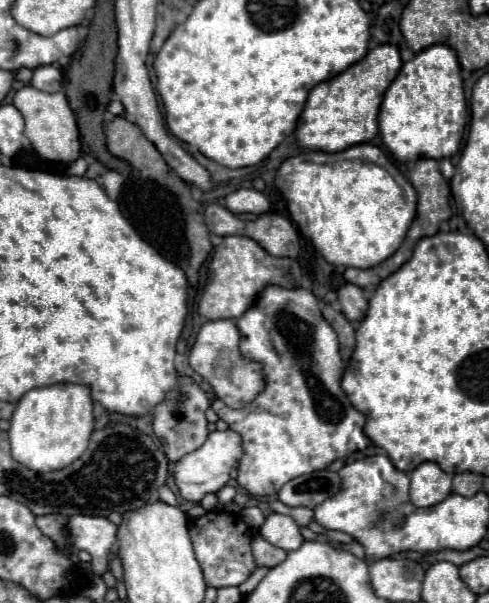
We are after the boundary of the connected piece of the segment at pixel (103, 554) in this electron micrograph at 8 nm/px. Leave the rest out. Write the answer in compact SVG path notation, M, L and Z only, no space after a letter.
M73 515L69 519L69 531L73 531L73 545L91 553L95 575L105 573L107 555L117 539L117 525L107 517Z

